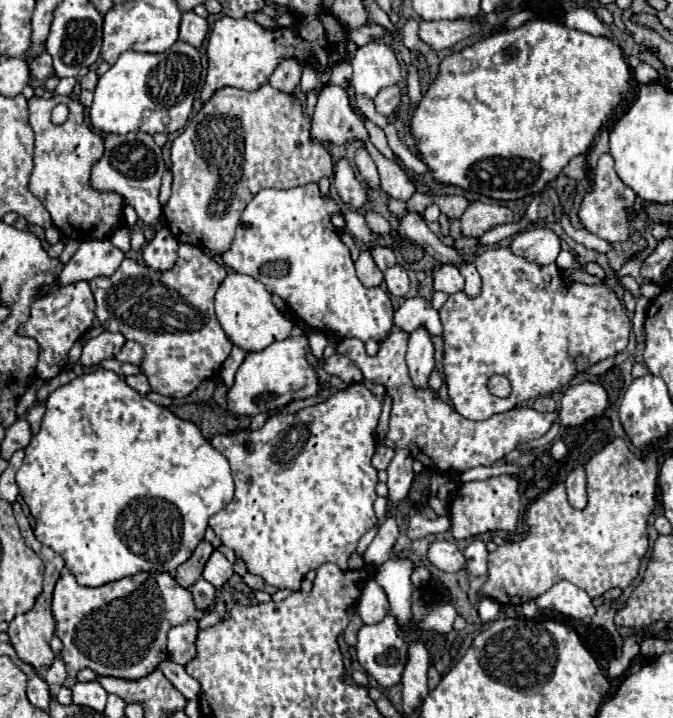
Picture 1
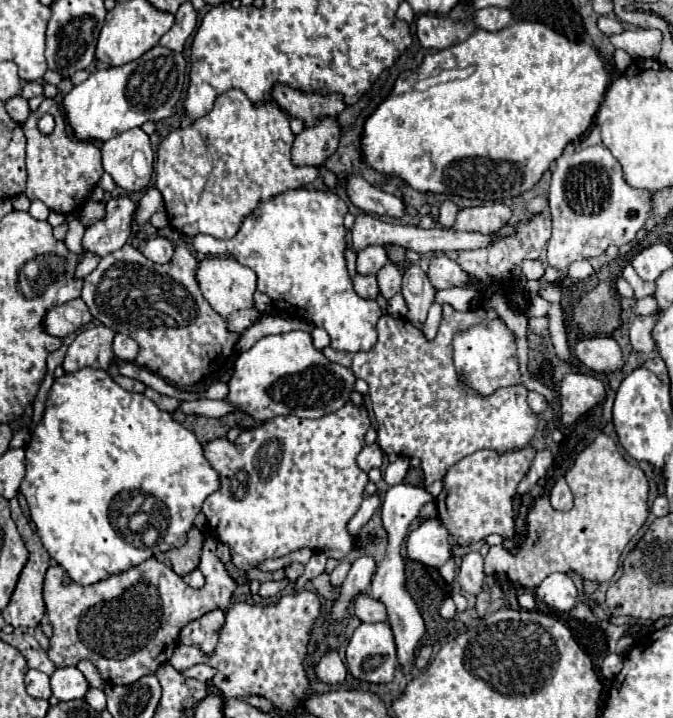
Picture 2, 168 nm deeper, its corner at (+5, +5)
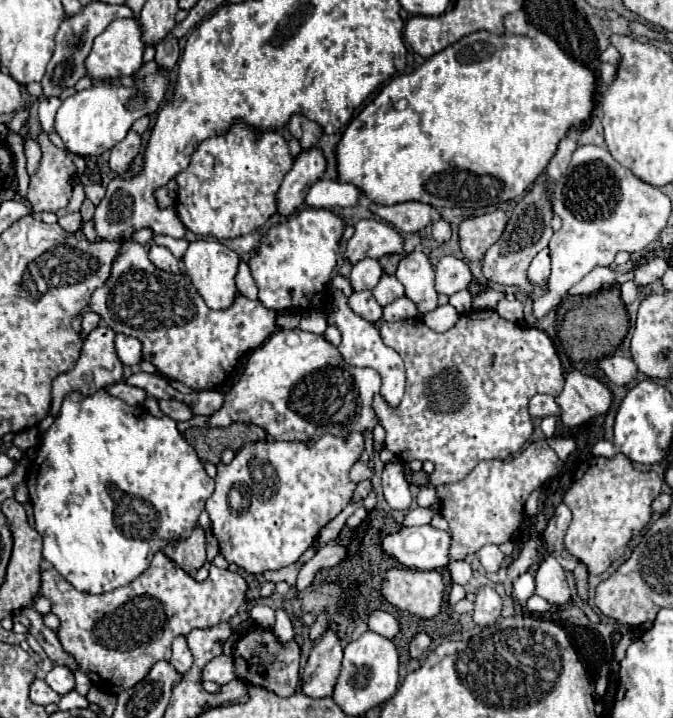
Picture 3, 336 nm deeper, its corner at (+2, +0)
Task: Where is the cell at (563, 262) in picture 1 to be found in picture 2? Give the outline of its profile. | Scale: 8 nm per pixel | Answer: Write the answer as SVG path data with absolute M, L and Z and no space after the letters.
M527 259L527 263L523 263L523 273L525 273L527 279L541 279L543 277L543 265L541 265L541 261Z

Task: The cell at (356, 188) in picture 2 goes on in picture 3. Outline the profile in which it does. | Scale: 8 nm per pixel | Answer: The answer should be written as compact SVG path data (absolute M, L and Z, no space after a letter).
M402 202L394 206L380 206L370 204L370 210L378 214L382 220L390 222L394 228L414 234L424 230L428 224L440 218L440 212L434 206L422 204L422 202Z

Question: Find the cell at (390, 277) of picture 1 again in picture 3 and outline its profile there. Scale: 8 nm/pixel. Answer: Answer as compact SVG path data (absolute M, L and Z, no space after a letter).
M384 274L384 276L380 278L380 282L376 284L376 288L372 290L372 294L374 294L374 298L376 298L376 302L378 302L380 306L386 306L386 304L394 302L396 298L404 296L404 288L402 288L402 284L398 282L396 276Z

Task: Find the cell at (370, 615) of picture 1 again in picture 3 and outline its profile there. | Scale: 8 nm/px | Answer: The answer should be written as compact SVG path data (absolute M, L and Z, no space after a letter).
M376 610L376 612L372 612L370 614L370 618L368 618L368 628L372 630L372 632L376 632L376 634L380 634L380 636L384 636L384 638L394 638L396 634L398 634L398 620L392 616L392 614L388 614L388 612L382 612L382 610Z

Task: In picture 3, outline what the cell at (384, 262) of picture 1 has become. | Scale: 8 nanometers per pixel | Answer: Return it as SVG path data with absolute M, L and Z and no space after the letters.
M366 258L366 260L360 260L360 262L352 268L350 284L352 284L354 292L372 290L372 288L378 284L380 276L382 276L380 262L374 260L374 258Z

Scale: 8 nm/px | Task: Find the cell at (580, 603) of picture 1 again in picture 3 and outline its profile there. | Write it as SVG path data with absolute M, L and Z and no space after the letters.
M546 556L536 572L536 594L546 598L556 608L570 602L566 574L554 556Z

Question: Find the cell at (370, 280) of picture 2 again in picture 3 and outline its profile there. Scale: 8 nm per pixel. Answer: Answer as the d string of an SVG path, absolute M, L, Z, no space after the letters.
M364 290L364 292L354 292L350 298L348 298L348 304L350 308L362 316L364 320L370 320L372 324L376 324L380 318L382 318L382 306L374 300L372 292Z

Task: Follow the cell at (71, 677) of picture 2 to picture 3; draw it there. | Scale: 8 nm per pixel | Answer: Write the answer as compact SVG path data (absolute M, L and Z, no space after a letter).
M54 666L50 672L44 674L44 682L58 694L74 690L74 674L66 666Z

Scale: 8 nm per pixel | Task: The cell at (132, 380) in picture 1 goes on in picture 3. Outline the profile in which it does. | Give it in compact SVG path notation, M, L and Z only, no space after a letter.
M116 382L112 386L106 388L106 392L110 392L110 396L118 396L120 400L126 400L126 404L134 404L134 406L142 406L146 400L146 392L140 388L134 388L126 382Z

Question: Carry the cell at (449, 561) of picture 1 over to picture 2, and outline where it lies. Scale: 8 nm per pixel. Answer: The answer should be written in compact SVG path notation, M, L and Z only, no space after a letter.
M439 519L421 523L407 537L407 557L427 567L439 569L451 559L451 547L447 541L449 533Z

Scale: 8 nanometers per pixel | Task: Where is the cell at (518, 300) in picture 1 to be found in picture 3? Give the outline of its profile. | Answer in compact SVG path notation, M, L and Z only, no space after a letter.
M608 356L608 358L600 360L600 370L616 386L630 384L638 374L638 368L632 362L632 358L624 358L624 356Z

